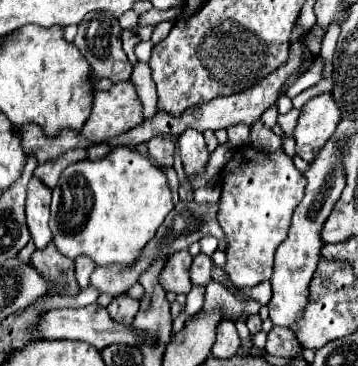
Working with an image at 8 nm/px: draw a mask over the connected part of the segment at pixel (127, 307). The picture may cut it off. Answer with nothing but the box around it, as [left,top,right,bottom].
[107,294,139,324]

